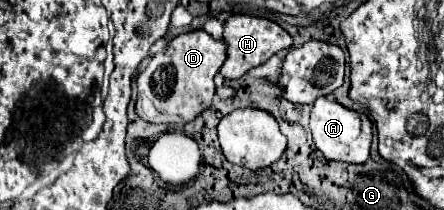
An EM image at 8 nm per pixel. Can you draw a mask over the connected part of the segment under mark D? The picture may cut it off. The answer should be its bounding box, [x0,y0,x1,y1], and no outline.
[137,30,225,122]

